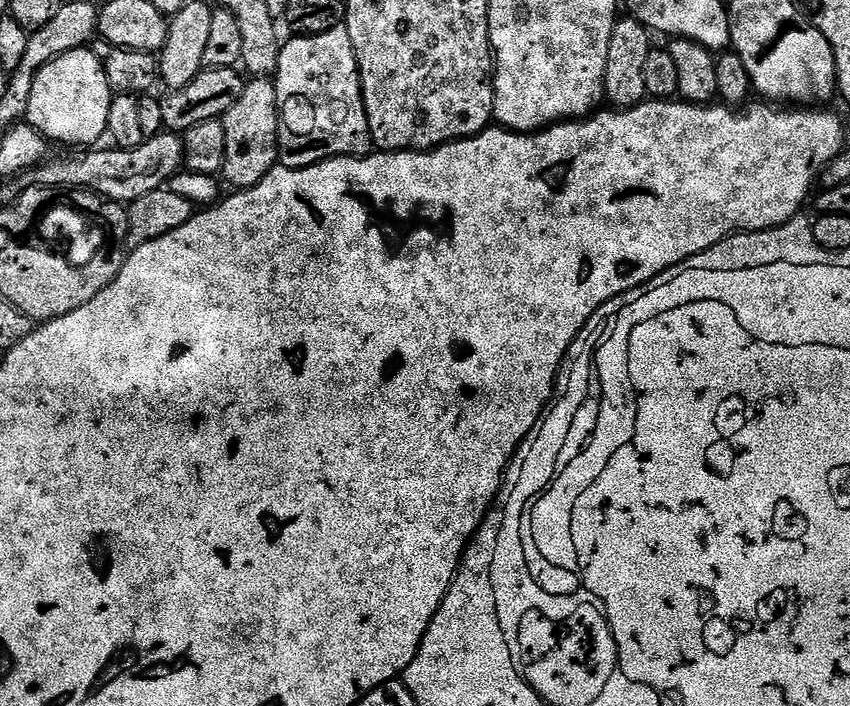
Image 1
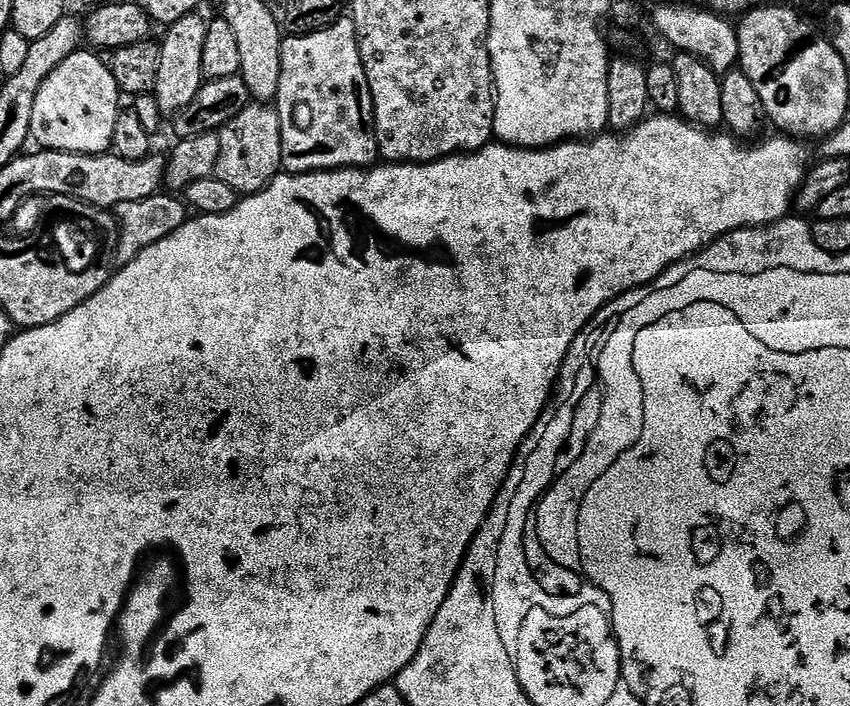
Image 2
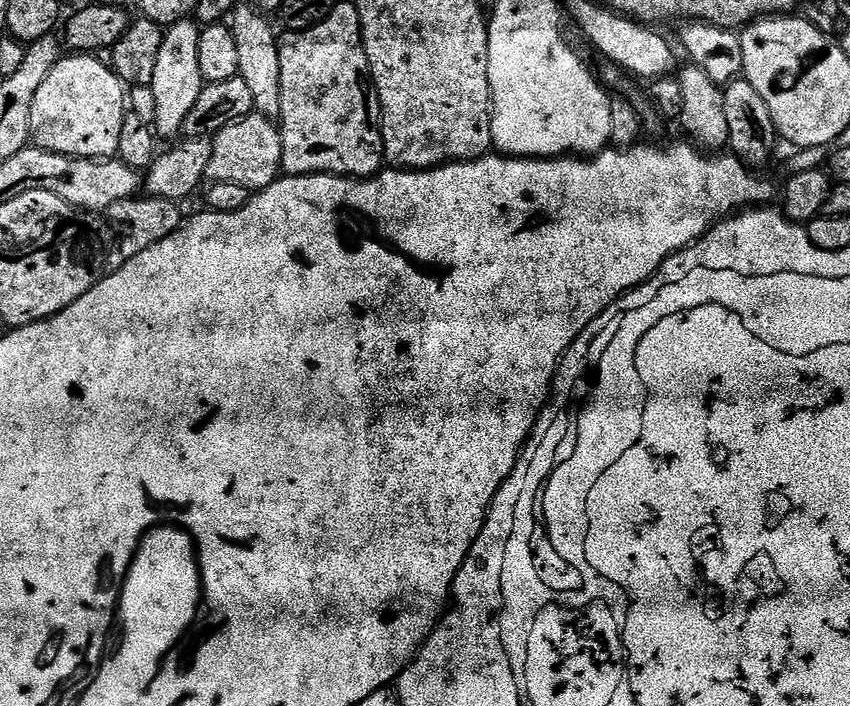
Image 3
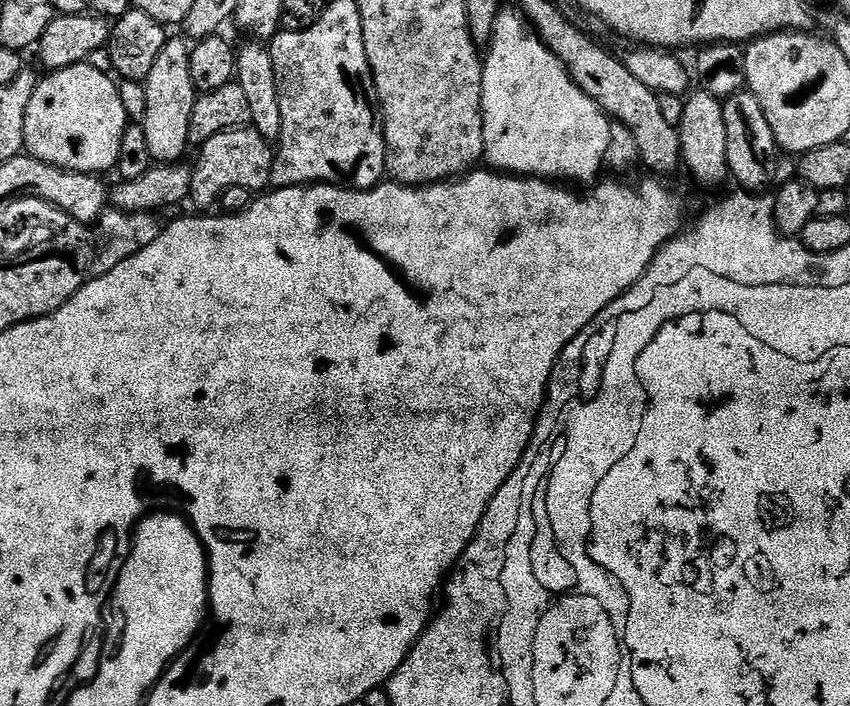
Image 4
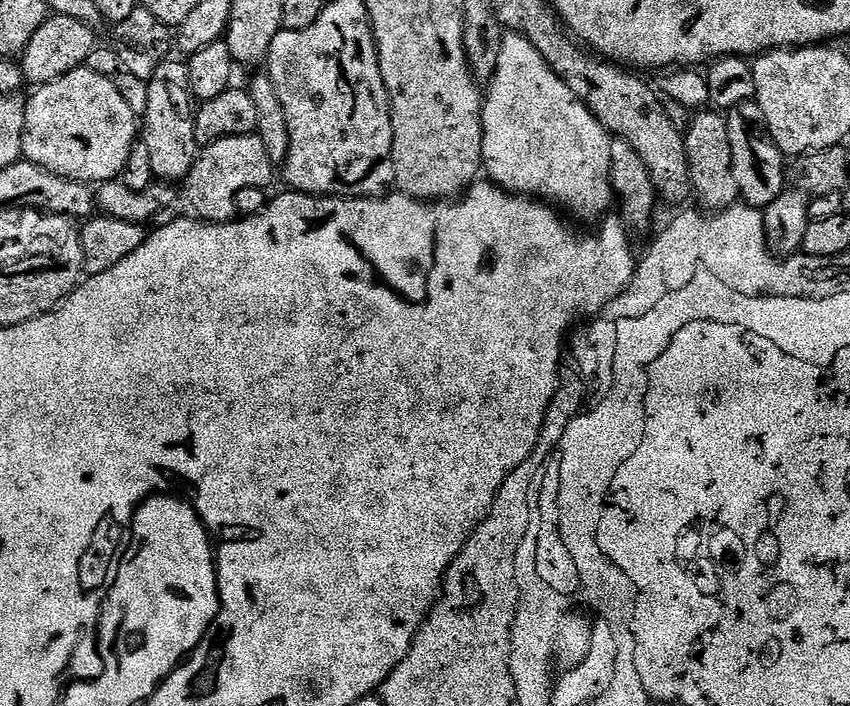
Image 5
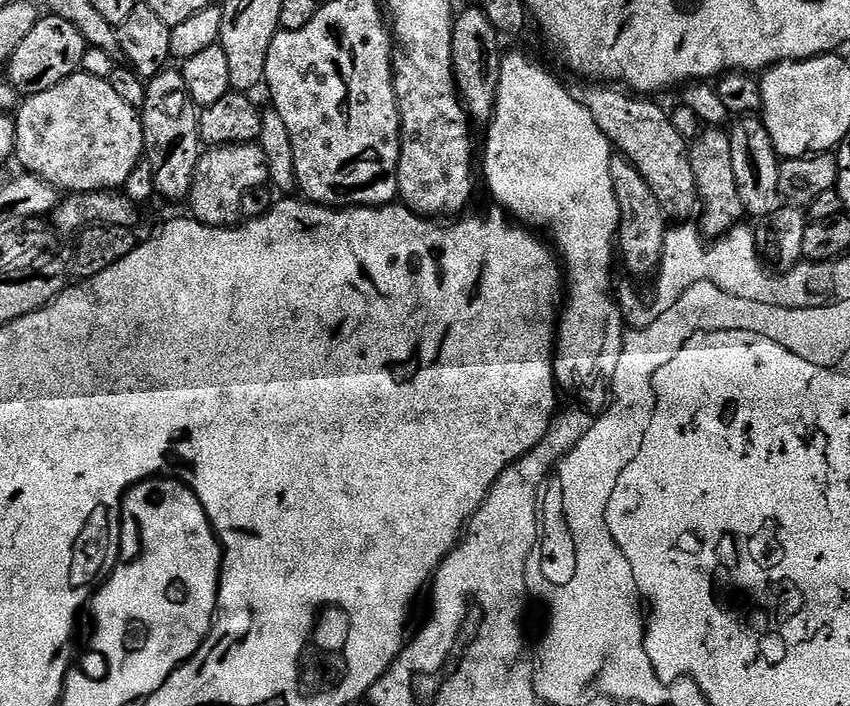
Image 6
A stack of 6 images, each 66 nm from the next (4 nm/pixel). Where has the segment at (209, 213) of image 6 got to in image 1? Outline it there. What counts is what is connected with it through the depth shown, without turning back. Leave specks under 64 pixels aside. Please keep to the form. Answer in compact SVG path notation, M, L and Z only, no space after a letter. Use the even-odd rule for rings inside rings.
M268 78L249 79L242 90L242 98L238 98L238 102L234 102L234 106L230 106L230 110L222 119L226 130L223 179L225 181L228 179L233 184L231 187L236 190L252 188L258 182L262 182L262 178L266 178L266 174L270 174L272 168L277 167L280 159L280 107L275 83Z

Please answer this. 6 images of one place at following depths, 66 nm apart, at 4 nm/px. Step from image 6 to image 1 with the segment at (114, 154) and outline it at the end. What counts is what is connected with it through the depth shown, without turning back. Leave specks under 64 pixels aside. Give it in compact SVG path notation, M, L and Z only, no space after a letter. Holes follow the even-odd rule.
M87 47L75 48L66 54L62 54L58 58L54 58L46 66L42 66L42 70L38 70L38 74L34 78L34 86L30 90L30 106L28 107L28 115L26 120L27 123L32 125L32 128L36 132L40 133L40 135L49 142L55 142L55 140L57 140L60 144L84 144L80 146L92 146L95 145L92 143L94 143L99 136L103 137L108 131L108 119L110 118L110 106L112 105L113 95L114 93L112 91L112 87L110 86L110 82L106 78L104 61L98 59L98 57L96 57L96 55Z

